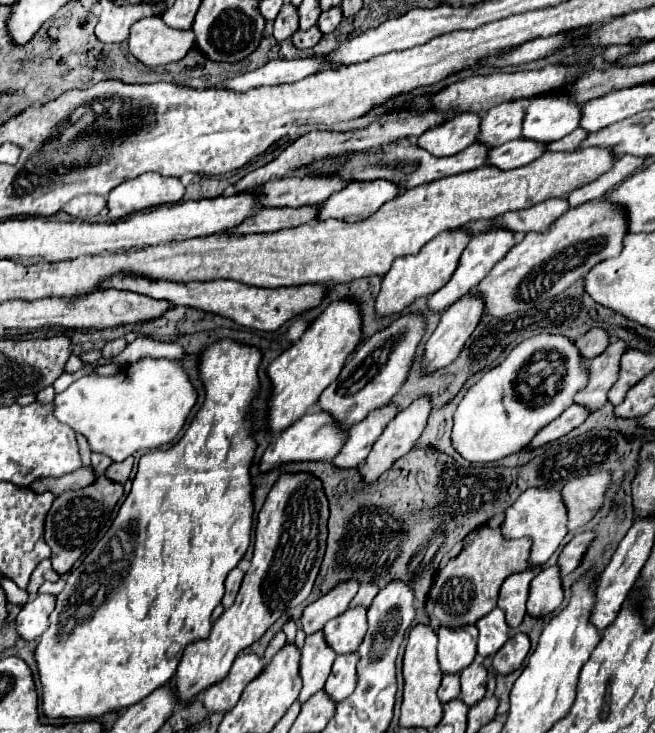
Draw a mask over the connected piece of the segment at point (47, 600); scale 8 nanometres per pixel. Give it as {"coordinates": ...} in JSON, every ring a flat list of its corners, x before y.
{"coordinates":[[38,594,34,600,28,600,16,618,20,638,36,640,38,636,42,636,54,606,56,606,54,594]]}

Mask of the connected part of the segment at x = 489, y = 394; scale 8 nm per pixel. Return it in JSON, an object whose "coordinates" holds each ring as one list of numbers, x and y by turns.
{"coordinates":[[538,334,520,342,504,362,490,368,470,386,458,404,452,428,454,448,468,462,494,462,520,452,528,444,530,448,538,448,566,436,590,414,586,408,574,404,576,392,586,386,588,376,588,360,582,360,578,346,570,338,562,334]]}

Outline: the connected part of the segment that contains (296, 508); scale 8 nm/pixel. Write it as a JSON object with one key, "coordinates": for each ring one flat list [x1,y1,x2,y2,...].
{"coordinates":[[308,472,280,474,262,510,258,512,258,524,254,530,254,558,242,580,236,602,212,624,208,638,186,646,186,652,178,664,174,686,180,702,188,702,188,698,222,680,238,652,260,640,260,636,288,608,302,604,310,596,326,550,328,518,330,506,326,492,316,476,310,476]]}

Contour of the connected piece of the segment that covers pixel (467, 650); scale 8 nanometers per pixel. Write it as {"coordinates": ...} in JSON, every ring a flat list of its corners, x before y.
{"coordinates":[[476,628,438,630,438,662,444,674,458,674,472,664,476,656]]}

